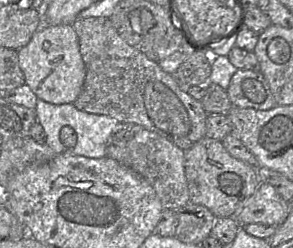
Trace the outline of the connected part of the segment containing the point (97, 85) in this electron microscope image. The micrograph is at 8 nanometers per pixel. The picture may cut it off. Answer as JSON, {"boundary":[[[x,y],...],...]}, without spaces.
{"boundary":[[[77,18],[72,25],[86,67],[82,91],[73,102],[77,109],[141,125],[183,151],[206,136],[208,114],[201,101],[182,90],[172,74],[165,72],[158,62],[129,45],[119,35],[110,18]]]}

